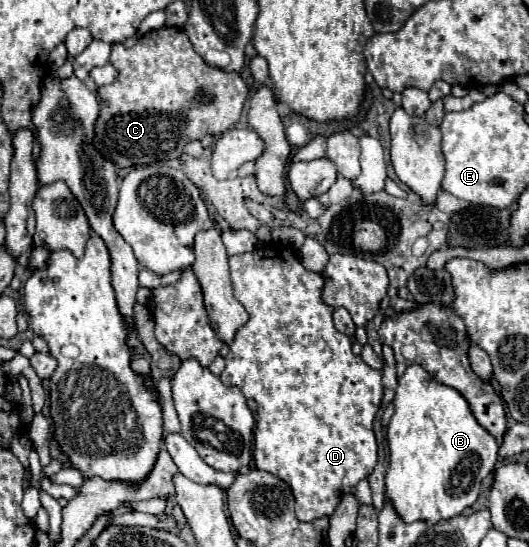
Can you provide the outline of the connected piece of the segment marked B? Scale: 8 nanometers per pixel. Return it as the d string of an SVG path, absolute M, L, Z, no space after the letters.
M411 364L399 378L395 392L395 414L387 426L389 444L389 468L385 474L387 498L395 506L395 512L403 522L429 522L439 524L453 516L459 516L465 508L473 506L481 492L481 480L493 470L499 454L497 440L479 426L469 410L467 400L453 388L437 384L421 366Z

